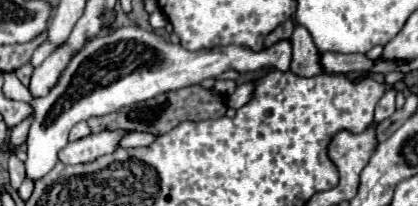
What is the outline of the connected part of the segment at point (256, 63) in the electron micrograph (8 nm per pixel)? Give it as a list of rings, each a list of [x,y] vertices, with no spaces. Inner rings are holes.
[[[120,27],[102,37],[90,39],[68,63],[64,75],[56,87],[40,99],[32,99],[34,123],[28,133],[28,159],[26,177],[38,181],[58,161],[58,151],[66,147],[68,133],[78,121],[114,113],[126,105],[152,99],[166,91],[178,91],[182,87],[196,85],[204,79],[218,77],[220,73],[234,69],[240,73],[260,71],[272,65],[278,71],[288,71],[292,59],[290,41],[278,41],[270,49],[250,51],[248,47],[214,47],[206,51],[186,51],[182,45],[168,43],[154,31],[142,27]]]

